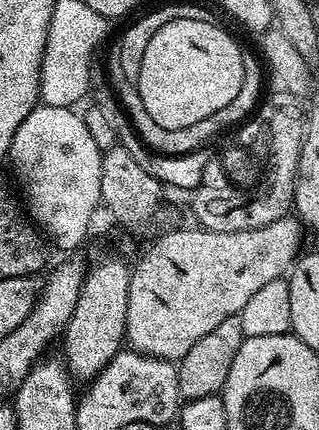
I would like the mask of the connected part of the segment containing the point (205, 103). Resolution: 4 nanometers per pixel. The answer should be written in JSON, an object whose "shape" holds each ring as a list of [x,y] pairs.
{"shape":[[[167,21],[143,49],[139,96],[156,124],[180,130],[226,108],[242,88],[245,51],[216,22]]]}

